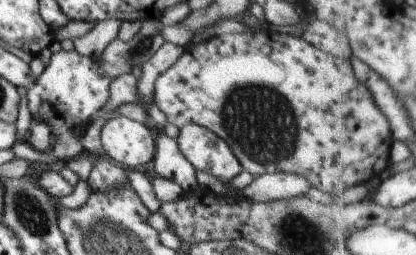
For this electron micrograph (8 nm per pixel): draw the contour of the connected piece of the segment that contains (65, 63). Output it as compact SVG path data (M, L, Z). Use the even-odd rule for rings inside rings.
M60 50L51 56L51 61L44 67L43 73L39 75L39 79L35 81L35 85L29 89L27 93L27 107L29 113L35 121L43 121L49 127L50 133L57 137L57 145L53 147L54 155L59 161L68 161L79 158L86 154L79 137L83 134L83 130L91 123L91 117L109 103L109 89L112 81L109 77L99 73L99 65L92 57L79 55L74 51Z

